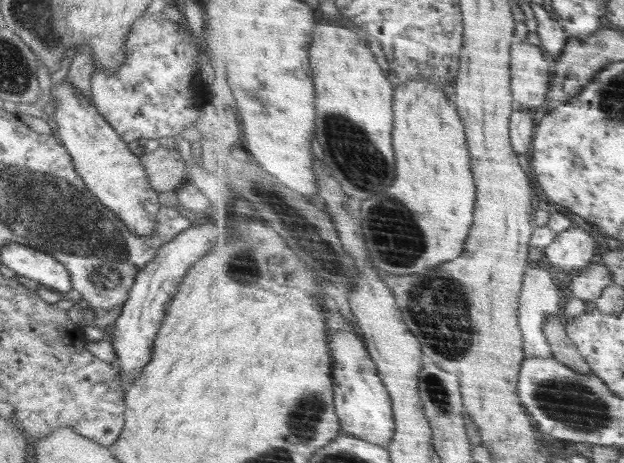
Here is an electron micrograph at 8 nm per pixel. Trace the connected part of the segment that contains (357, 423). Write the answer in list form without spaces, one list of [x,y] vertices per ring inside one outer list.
[[[328,309],[330,336],[333,342],[334,379],[336,382],[336,411],[343,423],[343,433],[389,447],[396,438],[397,423],[392,395],[381,378],[380,369],[368,349],[368,343],[353,329],[347,318],[333,309]]]

